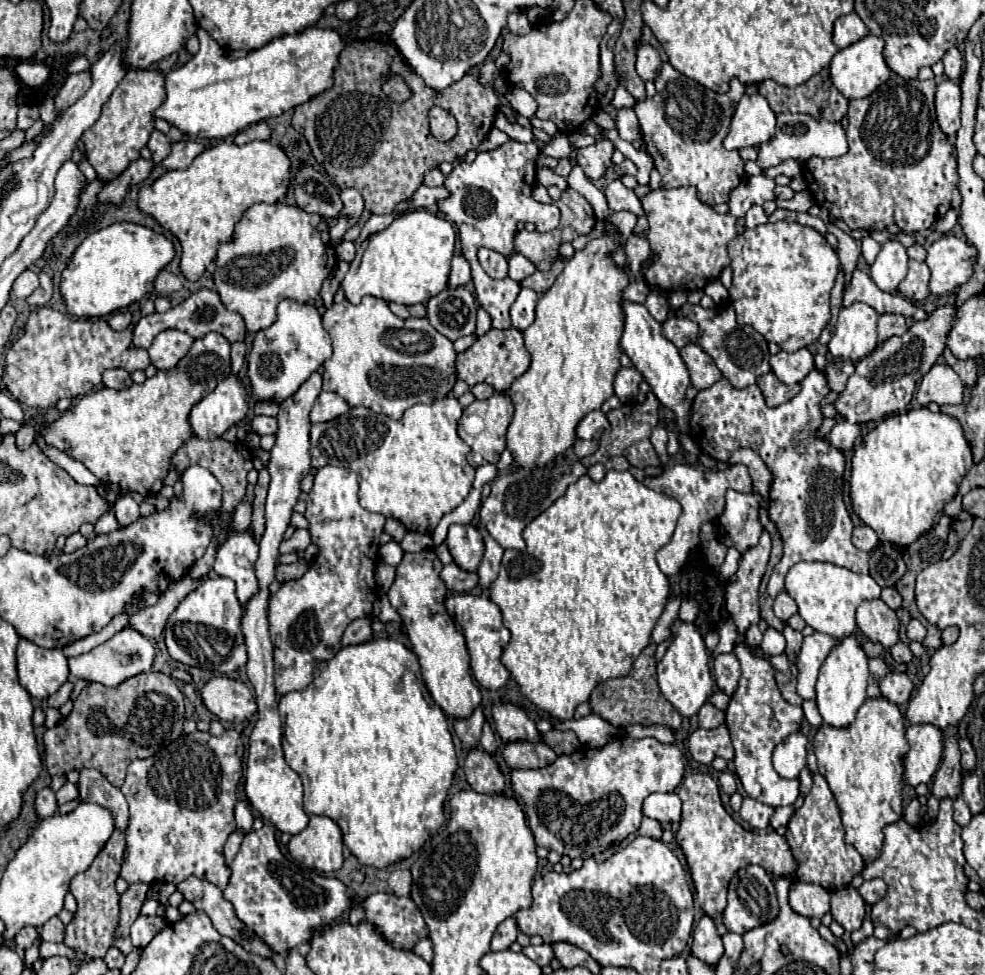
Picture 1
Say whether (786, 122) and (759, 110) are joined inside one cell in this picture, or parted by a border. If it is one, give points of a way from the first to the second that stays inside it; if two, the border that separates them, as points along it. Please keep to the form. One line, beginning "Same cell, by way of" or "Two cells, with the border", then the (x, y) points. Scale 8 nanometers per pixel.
Two cells, with the border (754, 147), (758, 146), (759, 143), (769, 141), (769, 139), (772, 139), (775, 136), (776, 114)

